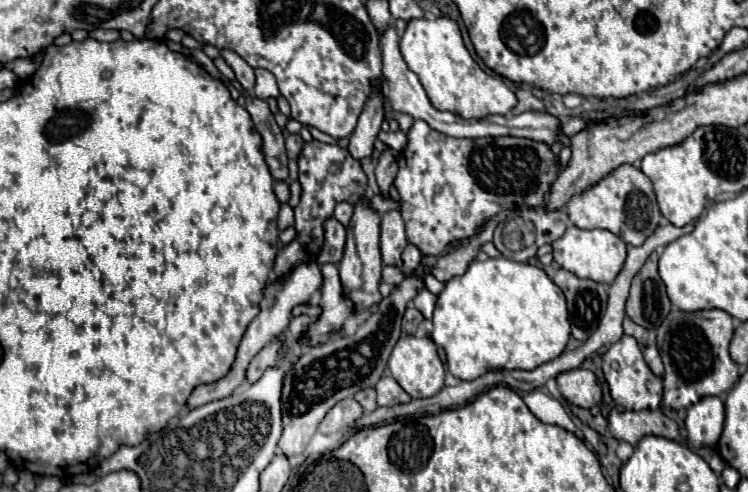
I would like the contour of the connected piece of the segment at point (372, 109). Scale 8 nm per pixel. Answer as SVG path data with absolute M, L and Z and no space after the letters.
M372 94L366 108L364 108L364 112L362 112L362 116L360 116L360 120L358 120L358 126L350 134L348 152L350 152L352 158L364 160L364 158L372 156L374 140L378 138L382 120L384 120L384 114L382 114L380 98L376 94Z

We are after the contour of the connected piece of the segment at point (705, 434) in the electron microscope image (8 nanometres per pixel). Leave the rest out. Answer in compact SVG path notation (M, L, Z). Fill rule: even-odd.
M706 396L698 404L688 408L686 432L688 442L694 448L714 446L722 434L724 402L716 396Z

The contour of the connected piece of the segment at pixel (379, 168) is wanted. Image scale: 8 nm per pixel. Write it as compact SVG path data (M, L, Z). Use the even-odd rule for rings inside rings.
M388 148L382 152L382 158L376 164L376 182L378 182L380 194L384 198L390 198L390 188L392 188L392 182L396 178L396 172L398 172L396 152L392 148Z

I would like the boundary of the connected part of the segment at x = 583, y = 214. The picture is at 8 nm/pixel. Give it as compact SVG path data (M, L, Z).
M622 164L606 178L602 178L594 188L574 196L568 202L568 216L582 230L594 230L594 228L610 230L626 244L642 246L644 240L658 228L662 214L656 202L656 194L652 190L652 182L644 176L642 170Z

